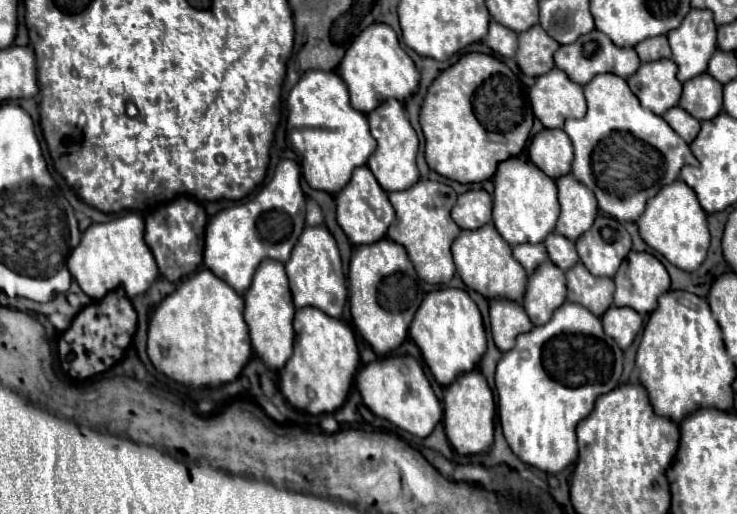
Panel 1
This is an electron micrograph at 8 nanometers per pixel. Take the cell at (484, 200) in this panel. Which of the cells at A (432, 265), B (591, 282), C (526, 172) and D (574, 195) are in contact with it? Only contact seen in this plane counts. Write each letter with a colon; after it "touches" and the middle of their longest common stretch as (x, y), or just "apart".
A: touches (452, 217)
B: apart
C: touches (492, 208)
D: apart

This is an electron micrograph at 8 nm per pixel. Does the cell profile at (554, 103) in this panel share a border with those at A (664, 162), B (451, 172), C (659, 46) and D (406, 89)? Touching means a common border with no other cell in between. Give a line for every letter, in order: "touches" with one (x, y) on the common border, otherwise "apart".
A: touches (585, 110)
B: touches (527, 97)
C: apart
D: apart

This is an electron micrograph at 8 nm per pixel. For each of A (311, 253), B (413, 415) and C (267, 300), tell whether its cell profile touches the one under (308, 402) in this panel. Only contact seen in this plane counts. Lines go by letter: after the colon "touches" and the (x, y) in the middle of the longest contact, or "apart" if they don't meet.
A: touches (321, 311)
B: touches (356, 374)
C: touches (293, 340)

